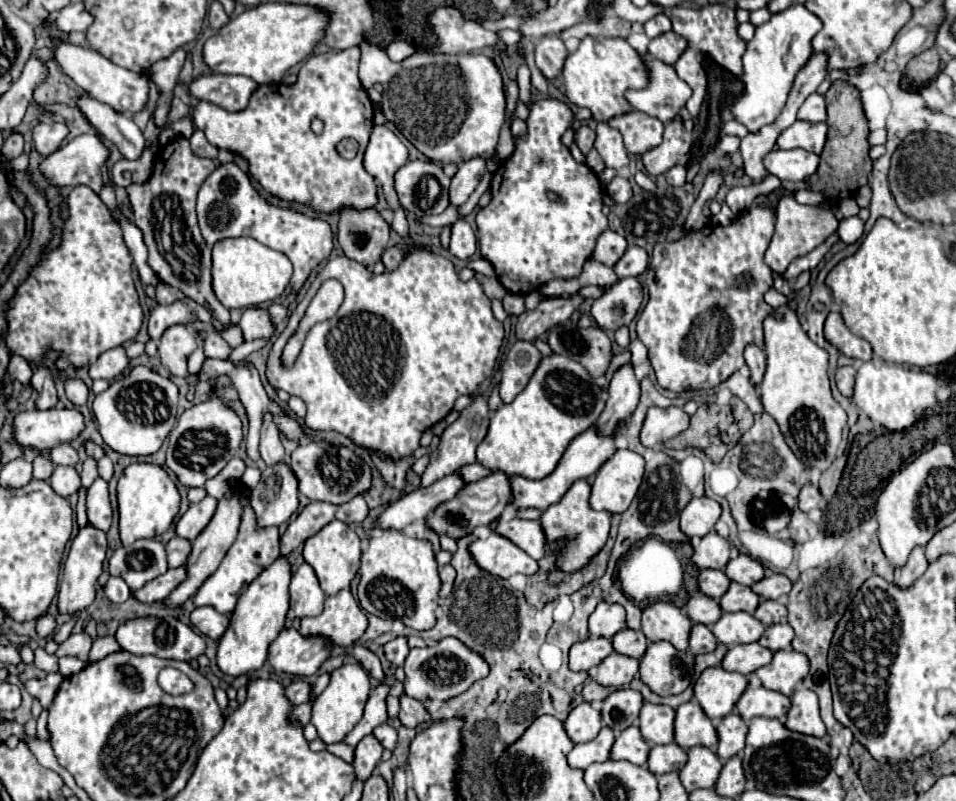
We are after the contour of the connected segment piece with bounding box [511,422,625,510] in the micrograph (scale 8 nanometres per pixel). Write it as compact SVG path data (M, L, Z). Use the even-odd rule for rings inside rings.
M619 422L613 434L601 436L601 434L597 432L597 428L591 426L591 428L585 430L583 434L575 436L575 438L571 440L571 444L567 446L563 458L559 460L557 468L555 468L549 476L545 476L543 480L529 480L529 478L521 478L521 476L511 476L511 488L513 488L513 496L515 496L513 506L519 508L519 510L521 510L521 508L539 508L539 510L545 510L545 508L549 508L551 504L559 502L559 500L563 498L563 494L571 488L573 482L577 482L577 480L581 480L581 478L589 478L591 474L595 474L595 472L615 454L615 450L617 450L617 448L615 448L615 440L617 440L617 436L623 432L623 428L625 428L625 424Z

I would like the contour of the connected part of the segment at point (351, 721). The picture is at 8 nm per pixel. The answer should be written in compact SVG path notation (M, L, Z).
M357 662L355 664L343 664L341 668L335 668L331 672L329 686L315 700L313 716L311 716L311 724L317 728L319 738L325 744L341 742L353 730L353 726L363 718L363 710L365 710L365 702L369 698L369 692L371 692L369 674L365 672L365 668L361 664L357 664Z

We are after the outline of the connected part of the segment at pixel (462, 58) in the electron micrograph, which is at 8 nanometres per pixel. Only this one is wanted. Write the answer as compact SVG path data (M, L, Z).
M361 42L359 78L383 86L383 102L375 124L393 122L399 132L429 160L459 164L475 156L491 158L505 124L503 78L493 58L485 54L429 54L417 50L403 62L391 62L375 44Z

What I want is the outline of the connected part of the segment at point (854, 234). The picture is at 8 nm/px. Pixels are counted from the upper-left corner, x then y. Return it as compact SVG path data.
M857 216L843 218L843 220L839 222L837 234L839 234L839 240L841 240L841 242L845 242L847 246L851 246L851 244L855 244L855 242L863 236L863 222L861 222Z

